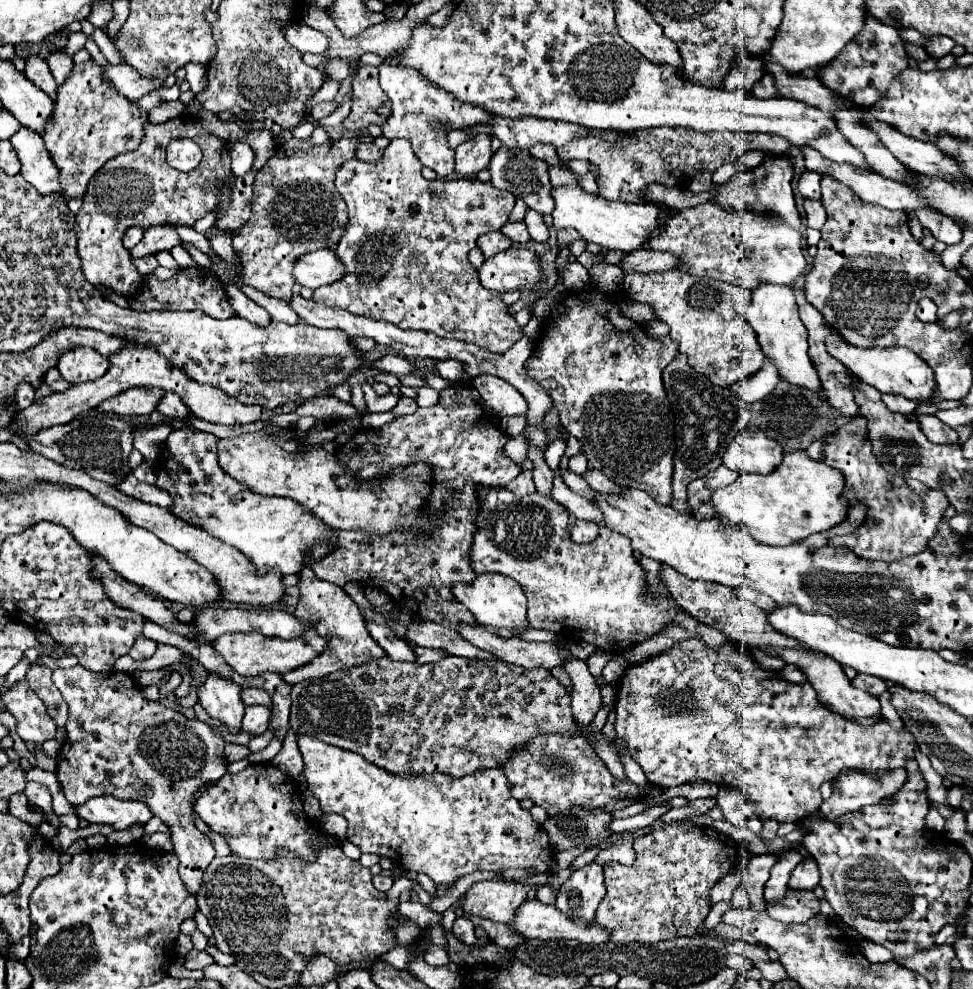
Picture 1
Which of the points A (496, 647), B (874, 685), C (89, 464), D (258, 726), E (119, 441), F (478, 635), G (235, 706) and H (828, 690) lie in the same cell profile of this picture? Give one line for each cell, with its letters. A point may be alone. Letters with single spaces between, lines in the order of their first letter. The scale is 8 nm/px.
A F
B
C E
D
G
H

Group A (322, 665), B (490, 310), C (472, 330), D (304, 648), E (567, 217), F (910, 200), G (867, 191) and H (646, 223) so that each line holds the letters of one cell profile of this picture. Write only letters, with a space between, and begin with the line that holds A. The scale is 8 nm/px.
A
B C
D
E H
F G

